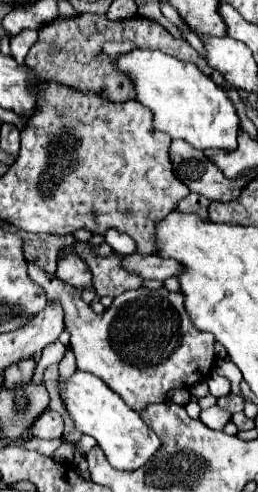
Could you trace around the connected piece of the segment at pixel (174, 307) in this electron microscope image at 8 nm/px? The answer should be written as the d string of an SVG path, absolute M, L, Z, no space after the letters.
M26 263L28 275L32 281L36 281L48 299L48 305L60 303L64 309L64 327L70 333L70 349L76 355L78 369L90 371L96 377L100 377L112 391L116 391L134 411L140 411L148 403L160 403L164 401L166 393L176 387L192 387L194 383L206 379L216 363L216 339L212 333L202 333L192 329L190 317L184 309L184 297L180 293L172 293L168 289L130 289L124 291L114 299L114 303L102 313L96 315L88 303L84 303L82 295L76 293L70 285L64 285L56 275L48 275L38 265Z

